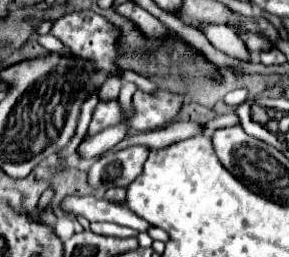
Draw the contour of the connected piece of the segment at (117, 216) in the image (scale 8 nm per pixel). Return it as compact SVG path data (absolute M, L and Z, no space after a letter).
M65 196L59 208L63 212L83 216L89 222L115 222L119 226L129 226L137 232L147 232L151 228L149 222L133 214L127 206L117 206L115 202L107 202L105 198L97 196Z

